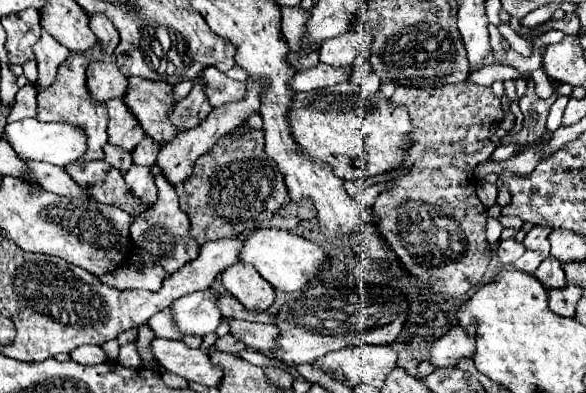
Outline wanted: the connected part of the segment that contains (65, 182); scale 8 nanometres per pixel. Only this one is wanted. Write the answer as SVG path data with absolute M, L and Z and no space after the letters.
M25 160L25 164L29 164L29 176L33 176L33 180L37 180L37 184L41 184L45 192L71 198L87 198L87 194L69 178L69 174L63 168L31 160Z

